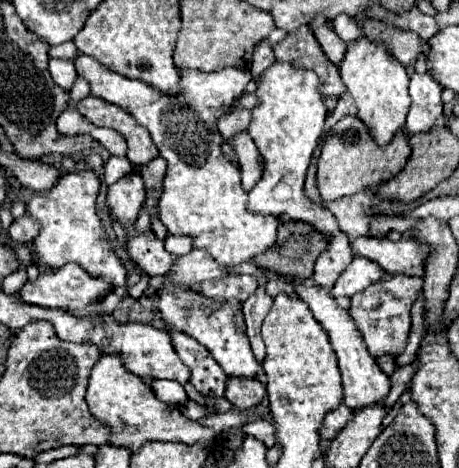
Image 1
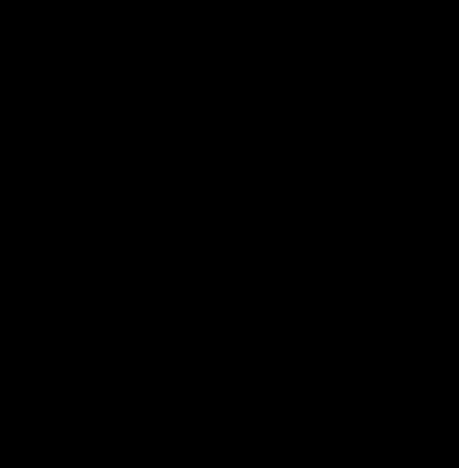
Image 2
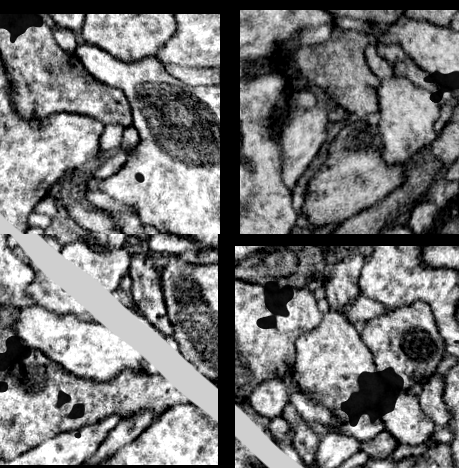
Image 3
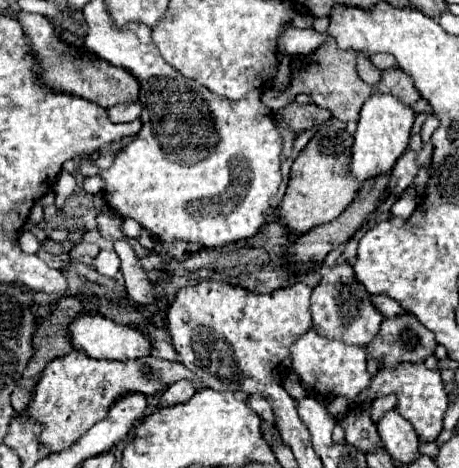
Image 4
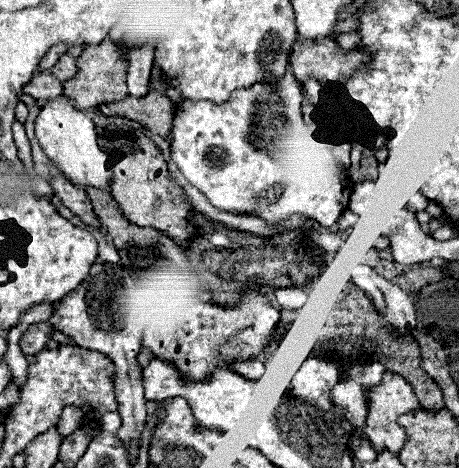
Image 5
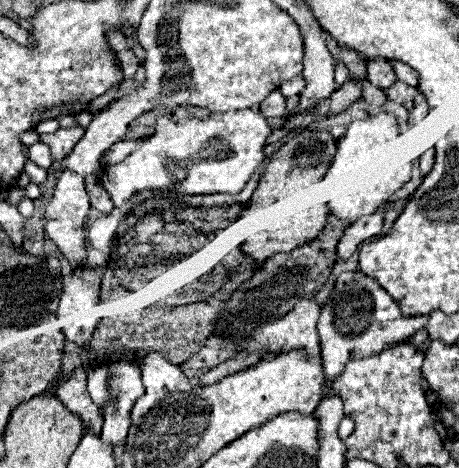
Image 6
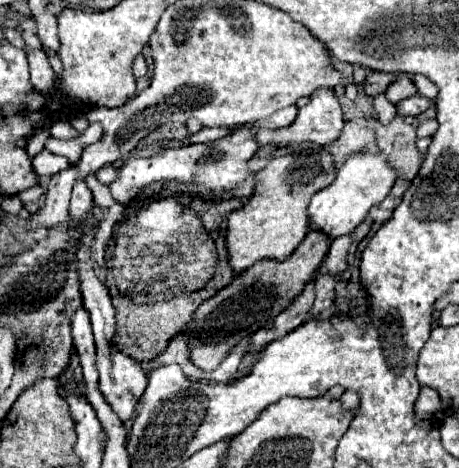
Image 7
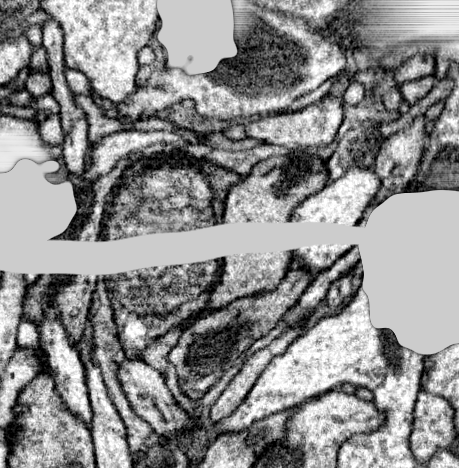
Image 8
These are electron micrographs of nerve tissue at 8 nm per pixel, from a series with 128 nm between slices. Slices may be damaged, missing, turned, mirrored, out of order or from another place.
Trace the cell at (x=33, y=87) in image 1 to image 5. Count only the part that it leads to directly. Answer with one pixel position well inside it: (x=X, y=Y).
(x=322, y=60)

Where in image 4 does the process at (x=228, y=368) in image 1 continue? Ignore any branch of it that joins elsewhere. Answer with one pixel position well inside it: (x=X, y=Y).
(x=260, y=406)

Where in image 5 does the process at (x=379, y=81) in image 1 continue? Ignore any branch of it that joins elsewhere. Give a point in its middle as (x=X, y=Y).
(x=67, y=136)

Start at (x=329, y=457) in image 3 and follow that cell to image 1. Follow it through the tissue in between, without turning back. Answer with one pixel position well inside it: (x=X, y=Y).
(x=264, y=431)

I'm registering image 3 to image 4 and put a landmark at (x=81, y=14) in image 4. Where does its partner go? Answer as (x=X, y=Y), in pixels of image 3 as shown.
(x=78, y=21)

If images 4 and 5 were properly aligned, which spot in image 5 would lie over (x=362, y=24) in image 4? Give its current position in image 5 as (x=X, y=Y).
(x=82, y=13)

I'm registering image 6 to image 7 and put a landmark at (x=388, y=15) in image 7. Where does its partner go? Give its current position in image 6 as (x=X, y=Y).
(x=384, y=6)

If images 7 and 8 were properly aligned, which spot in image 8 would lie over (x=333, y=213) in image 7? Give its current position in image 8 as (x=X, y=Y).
(x=333, y=206)

